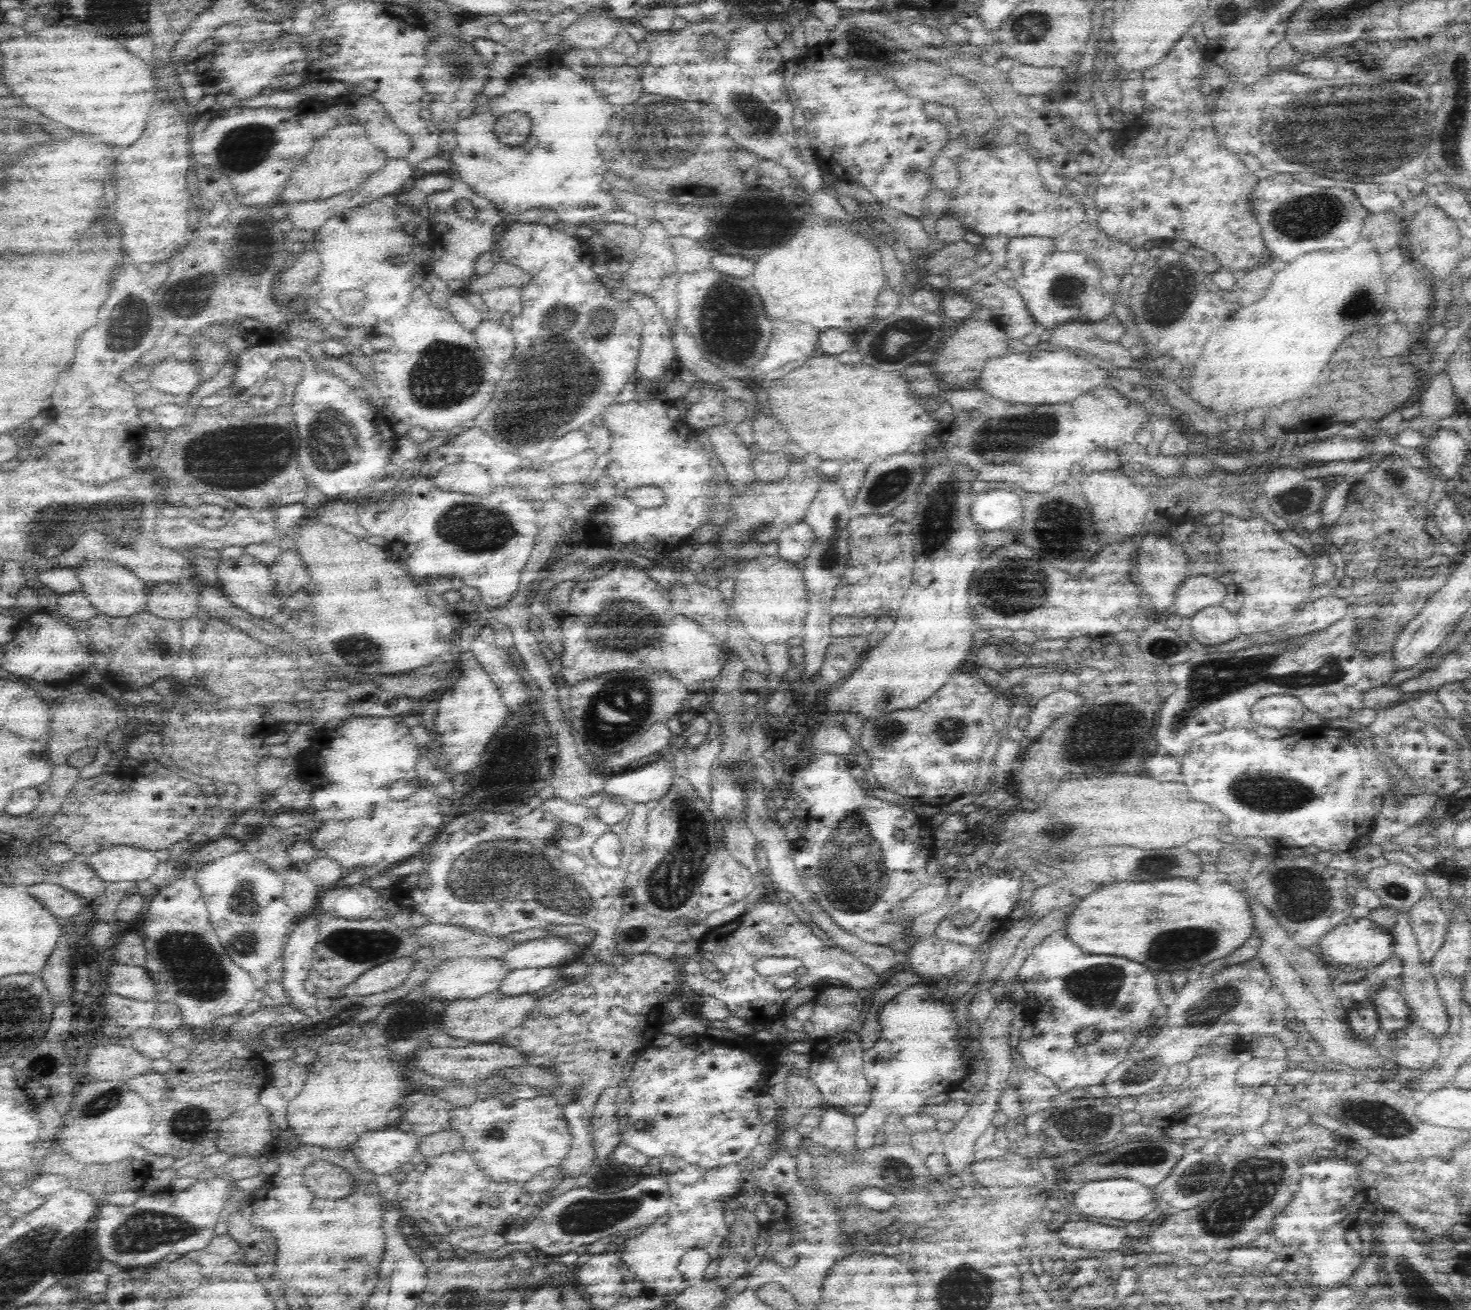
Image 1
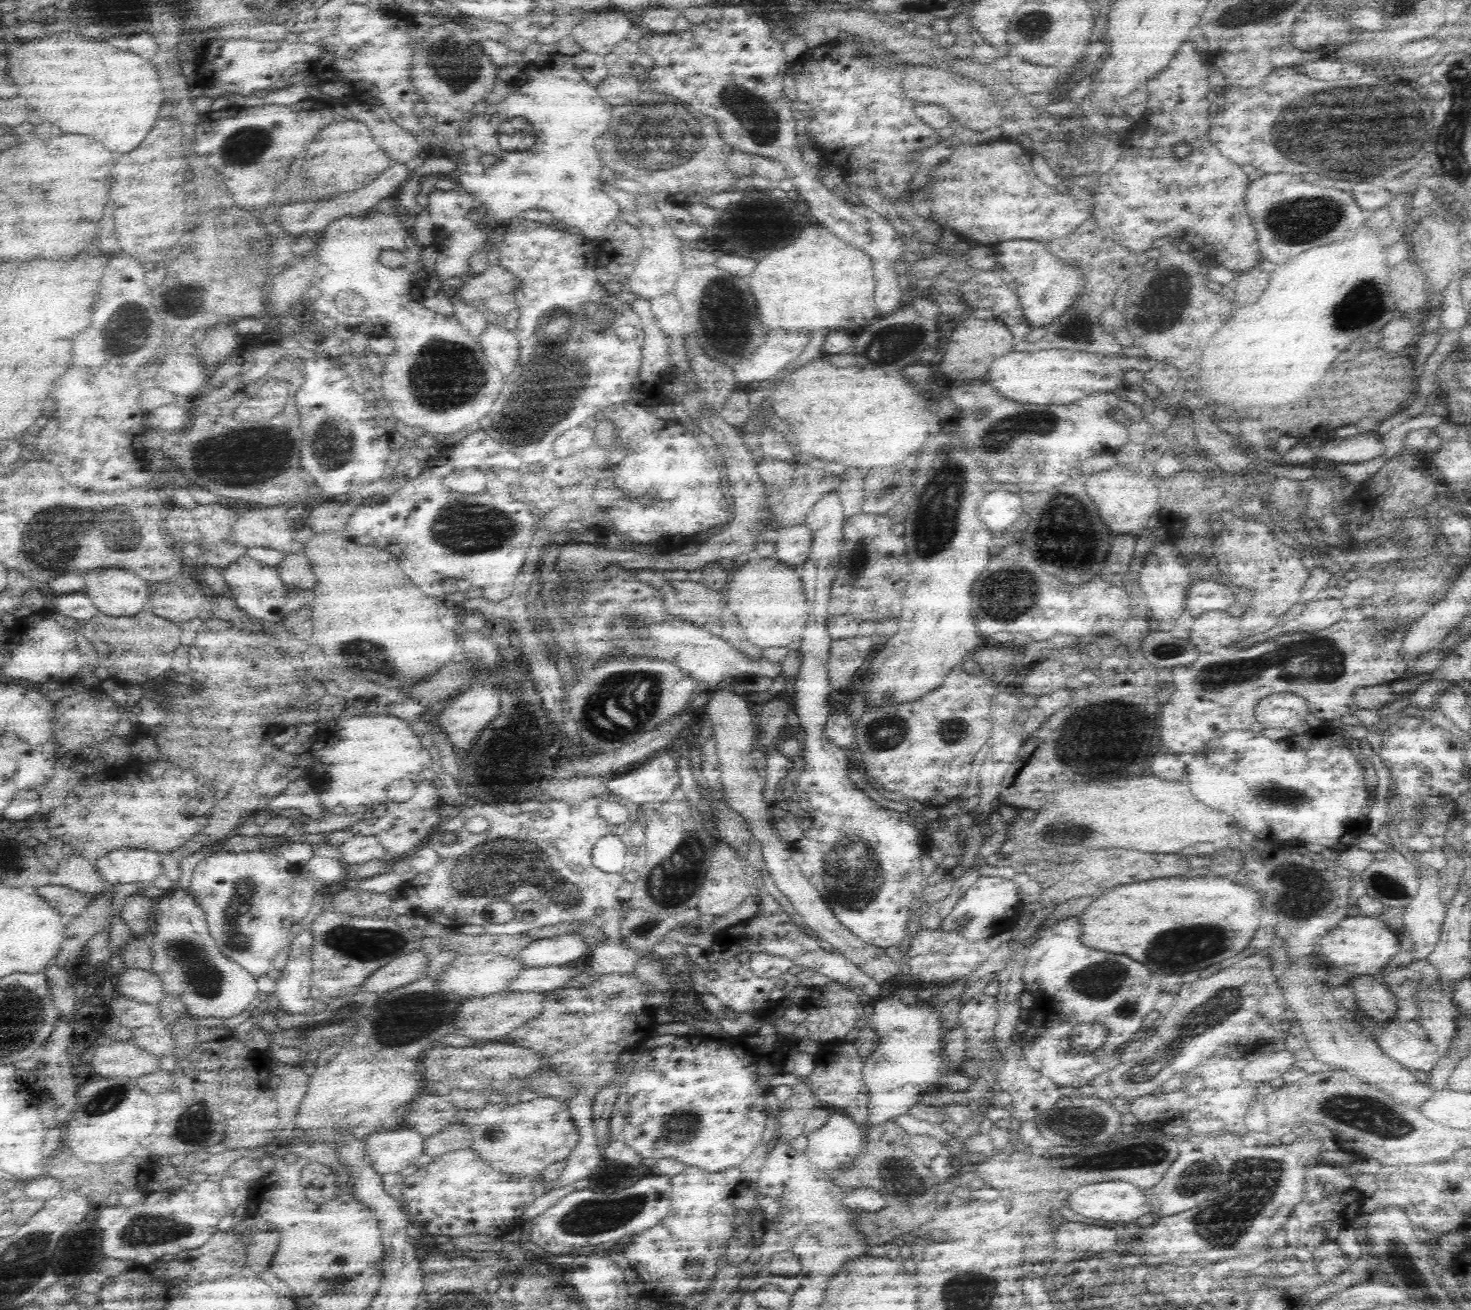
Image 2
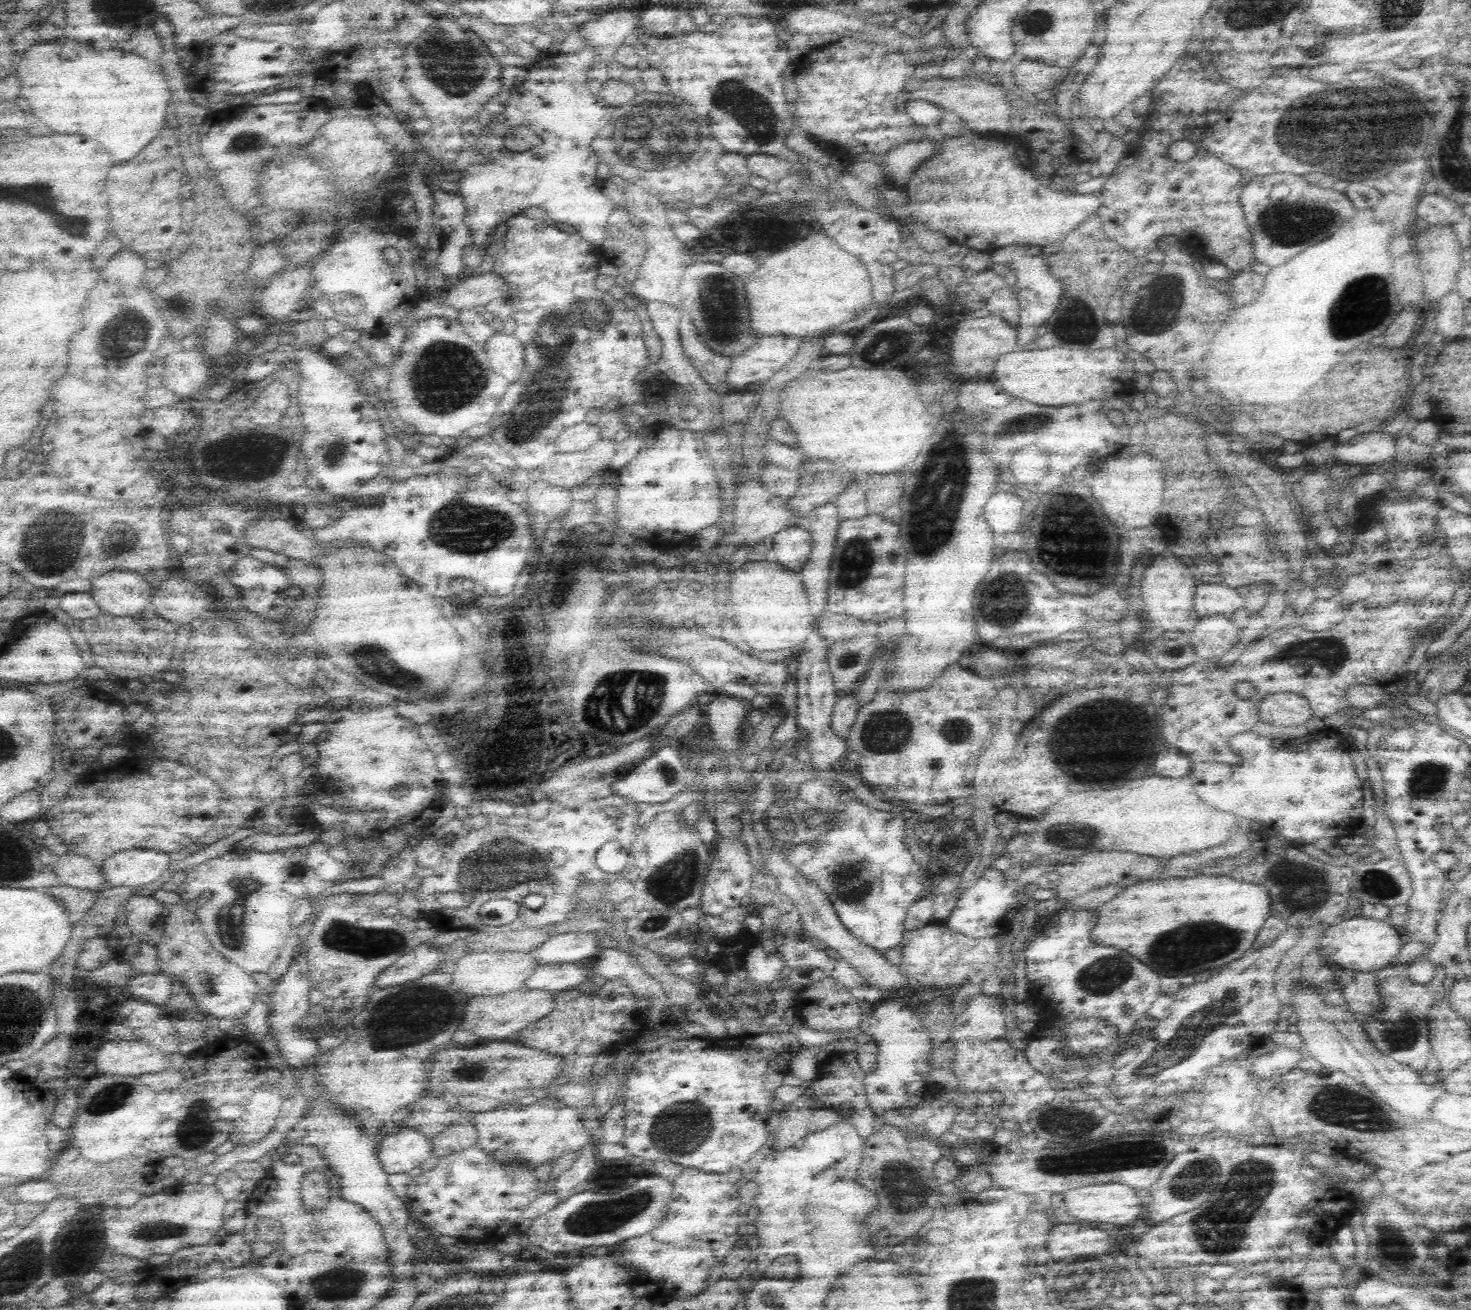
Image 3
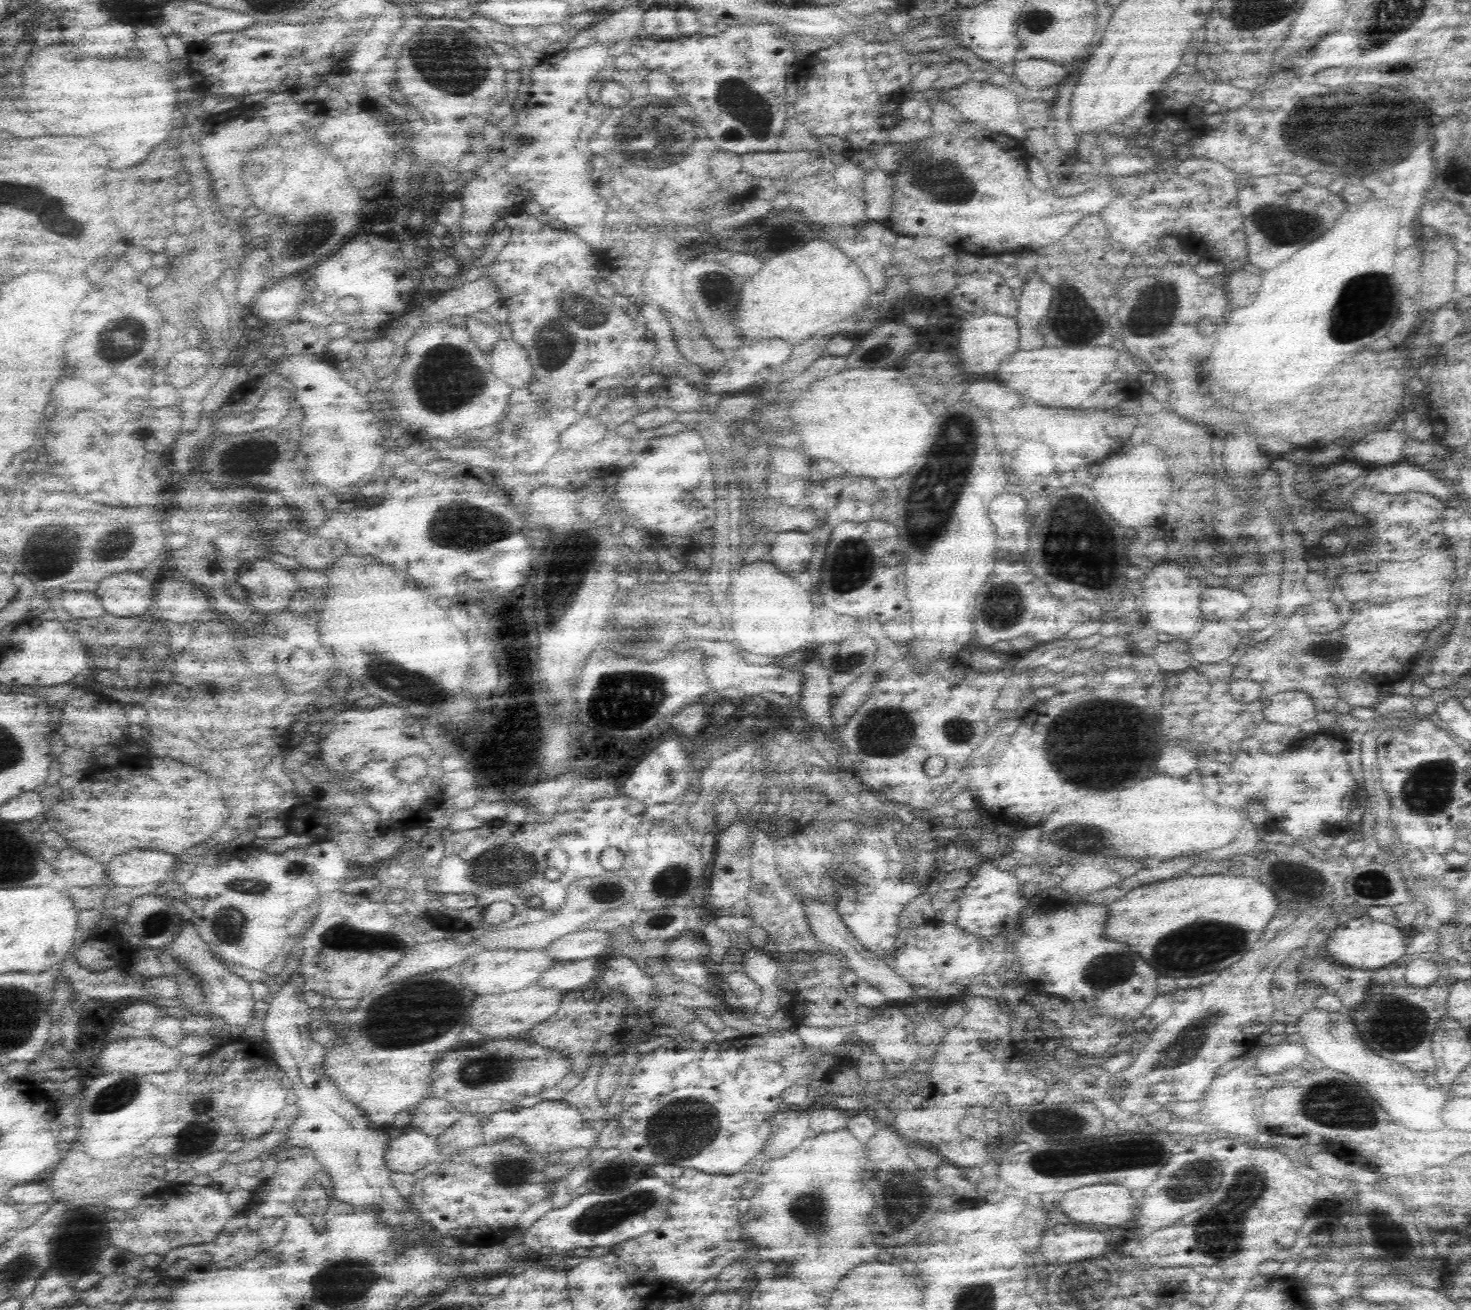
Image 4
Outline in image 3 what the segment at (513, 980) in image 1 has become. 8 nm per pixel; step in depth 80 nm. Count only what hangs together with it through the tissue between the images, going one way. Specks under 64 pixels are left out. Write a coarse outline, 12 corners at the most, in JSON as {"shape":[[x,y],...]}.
{"shape":[[548,964],[526,986],[570,990],[588,978],[592,964]]}

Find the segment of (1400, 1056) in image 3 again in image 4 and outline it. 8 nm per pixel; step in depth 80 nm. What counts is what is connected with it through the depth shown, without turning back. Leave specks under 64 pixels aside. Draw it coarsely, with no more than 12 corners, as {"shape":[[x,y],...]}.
{"shape":[[1420,954],[1372,971],[1350,1015],[1375,1054],[1423,1079],[1451,975],[1406,983]]}

